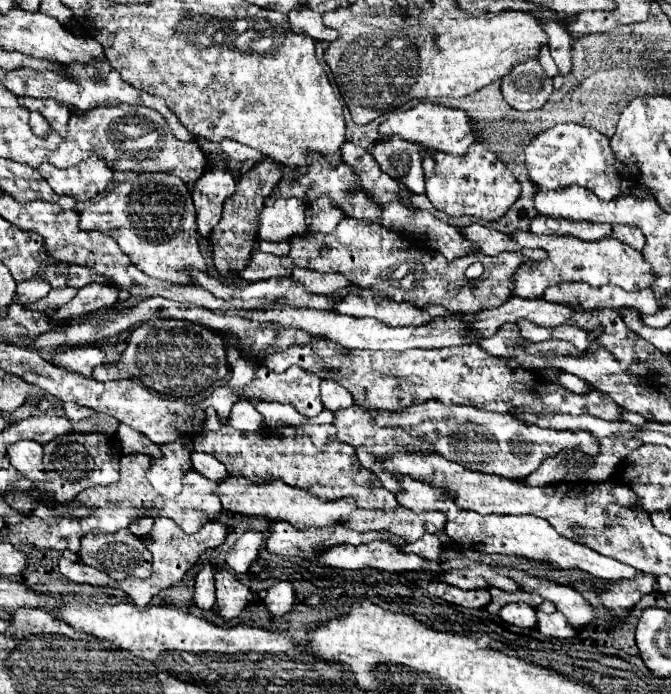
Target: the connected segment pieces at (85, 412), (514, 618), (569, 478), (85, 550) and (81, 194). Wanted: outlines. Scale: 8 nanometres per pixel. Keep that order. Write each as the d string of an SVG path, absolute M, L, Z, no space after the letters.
M65 402L63 404L63 412L65 412L65 416L69 420L85 420L85 418L89 418L93 414L93 410L89 410L85 406L79 406L75 402Z
M507 604L499 610L499 616L507 622L507 624L513 624L513 626L519 626L519 628L533 628L537 624L535 620L535 608L531 608L529 604Z
M627 440L618 442L601 442L601 454L597 456L581 456L581 452L559 452L557 456L549 456L541 466L529 474L523 480L517 480L519 484L529 484L529 486L549 486L549 484L559 484L559 482L605 482L631 450L637 449L644 443L641 440Z
M129 528L117 530L113 534L105 534L105 532L85 534L81 538L81 548L79 548L77 556L79 556L79 562L101 570L115 580L123 580L127 576L135 576L135 578L149 578L151 576L151 552L147 550L143 538L131 534Z
M97 156L79 162L79 166L69 166L63 170L53 164L41 164L37 170L57 194L69 194L77 200L89 200L103 192L113 176L107 164Z

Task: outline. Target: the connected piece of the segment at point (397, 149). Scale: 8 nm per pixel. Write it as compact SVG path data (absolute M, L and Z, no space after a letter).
M383 138L371 148L373 158L379 162L381 170L393 176L393 180L401 180L411 192L423 194L425 180L421 168L421 144L407 142L403 138Z

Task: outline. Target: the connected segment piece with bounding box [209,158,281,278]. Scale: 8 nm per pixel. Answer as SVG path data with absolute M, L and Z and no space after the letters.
M265 158L263 162L255 164L239 178L235 194L229 196L229 200L225 200L223 216L209 236L213 244L215 268L219 270L219 274L235 278L235 272L247 266L247 260L253 252L253 244L257 242L257 216L269 202L269 194L279 180L281 180L281 166L277 166L277 162L273 162L271 158Z

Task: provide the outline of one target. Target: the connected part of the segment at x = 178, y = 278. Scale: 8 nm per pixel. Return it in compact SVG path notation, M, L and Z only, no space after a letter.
M157 172L137 180L119 182L99 200L91 200L81 212L81 228L115 236L121 250L147 276L173 284L193 284L191 270L207 272L207 264L197 246L197 224L191 192L187 184L171 174Z

